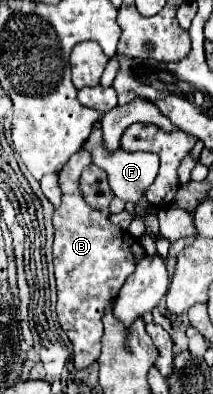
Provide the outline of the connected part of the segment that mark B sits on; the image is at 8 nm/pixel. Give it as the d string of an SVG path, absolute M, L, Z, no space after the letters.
M80 150L70 156L60 176L62 204L54 212L54 276L58 286L56 314L60 326L66 330L74 348L76 370L88 368L100 356L100 340L104 334L102 316L106 306L116 298L124 280L134 272L138 260L146 256L140 242L128 236L124 230L110 224L108 216L88 208L78 190L80 172L92 164L88 150Z

